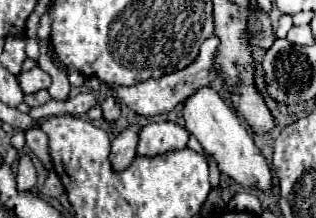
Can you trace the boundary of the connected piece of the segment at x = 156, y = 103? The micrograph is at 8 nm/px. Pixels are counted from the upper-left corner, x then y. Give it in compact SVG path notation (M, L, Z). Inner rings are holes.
M211 37L207 39L203 45L201 45L201 51L199 51L199 57L195 59L195 63L191 63L189 67L185 67L183 71L175 71L171 75L163 75L159 79L147 79L147 81L141 81L137 85L131 85L131 87L119 87L119 85L107 85L111 87L119 99L125 101L125 105L135 111L137 115L143 115L143 117L155 117L155 115L163 115L167 111L171 111L175 105L183 103L187 97L191 97L191 93L195 93L197 89L201 87L209 87L215 83L215 79L219 77L217 73L217 67L215 67L215 55L217 55L217 47L219 47L219 39L217 37Z

